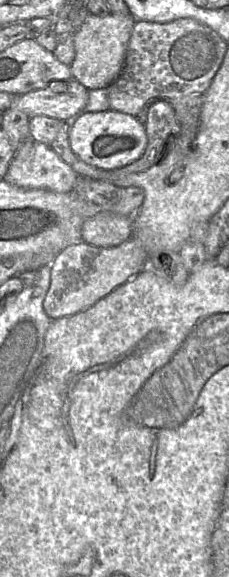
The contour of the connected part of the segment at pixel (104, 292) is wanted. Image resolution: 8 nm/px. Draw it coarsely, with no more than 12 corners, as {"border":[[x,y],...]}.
{"border":[[136,236],[80,242],[51,263],[52,320],[96,304],[147,267]]}

